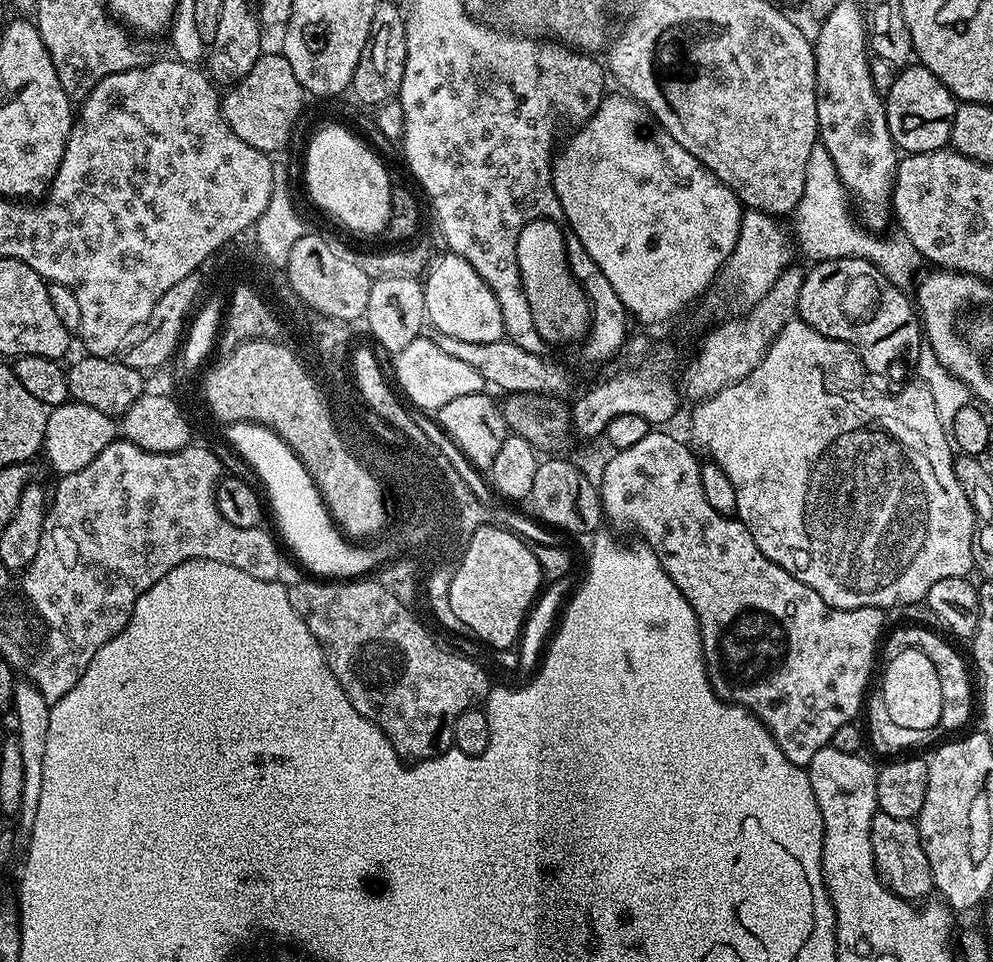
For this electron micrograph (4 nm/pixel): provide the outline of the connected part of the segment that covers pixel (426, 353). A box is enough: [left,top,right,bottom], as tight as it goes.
[394,334,486,410]

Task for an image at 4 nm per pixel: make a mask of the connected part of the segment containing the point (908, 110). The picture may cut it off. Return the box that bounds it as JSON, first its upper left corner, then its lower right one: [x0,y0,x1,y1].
[884,62,957,154]

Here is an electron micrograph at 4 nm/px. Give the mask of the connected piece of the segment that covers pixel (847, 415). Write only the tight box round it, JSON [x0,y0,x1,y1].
[691,318,977,610]

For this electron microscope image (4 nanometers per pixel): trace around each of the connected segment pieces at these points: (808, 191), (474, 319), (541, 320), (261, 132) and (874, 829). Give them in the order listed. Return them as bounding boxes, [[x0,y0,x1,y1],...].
[[794,142,922,286],[422,251,505,342],[516,220,590,345],[220,51,306,154],[870,810,933,902]]

